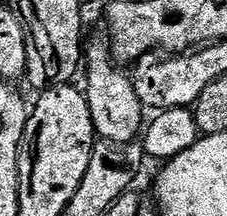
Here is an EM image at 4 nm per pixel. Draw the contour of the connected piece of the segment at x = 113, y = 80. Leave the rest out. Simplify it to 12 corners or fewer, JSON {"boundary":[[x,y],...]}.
{"boundary":[[107,42],[86,47],[96,134],[137,142],[146,109]]}

